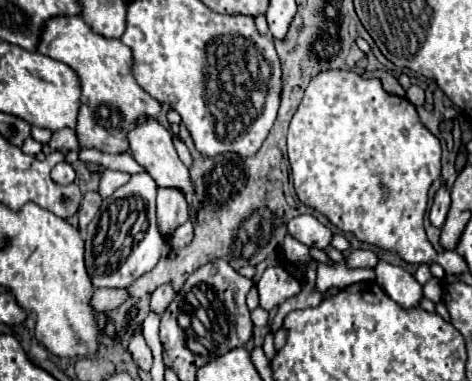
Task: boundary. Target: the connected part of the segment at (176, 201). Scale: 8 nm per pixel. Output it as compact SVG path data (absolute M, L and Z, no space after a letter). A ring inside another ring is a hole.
M158 188L156 208L158 208L158 230L164 238L170 238L178 226L190 220L190 210L180 190Z

